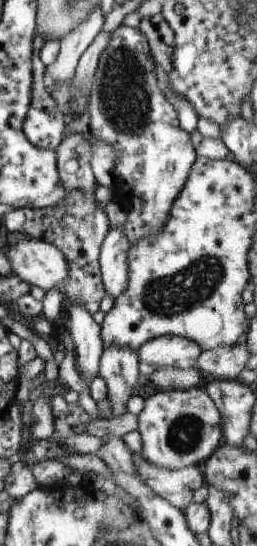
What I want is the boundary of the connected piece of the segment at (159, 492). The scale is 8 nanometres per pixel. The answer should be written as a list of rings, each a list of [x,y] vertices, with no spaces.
[[[139,456],[135,457],[134,466],[146,488],[181,511],[193,502],[194,492],[205,483],[204,474],[198,465],[170,470],[154,466]]]

